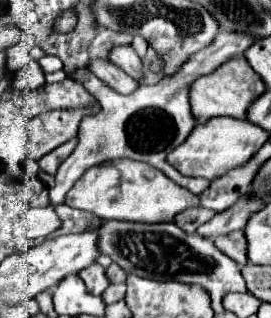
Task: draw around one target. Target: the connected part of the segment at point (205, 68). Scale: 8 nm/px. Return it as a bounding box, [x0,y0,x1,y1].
[49,31,255,203]

